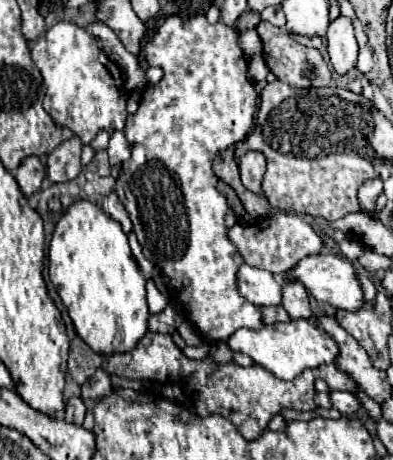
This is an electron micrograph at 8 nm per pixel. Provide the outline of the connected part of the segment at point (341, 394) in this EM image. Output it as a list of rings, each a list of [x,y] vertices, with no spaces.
[[[330,391],[332,407],[336,407],[342,415],[354,415],[358,409],[358,401],[352,393],[348,391]]]

